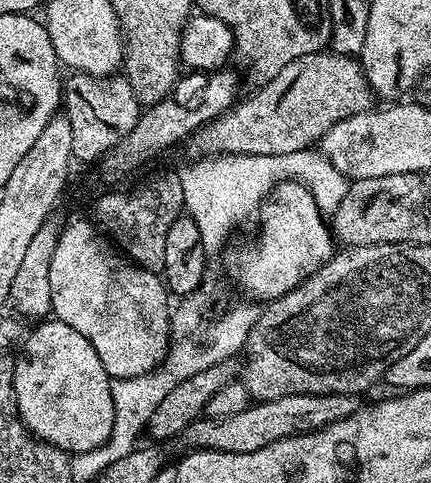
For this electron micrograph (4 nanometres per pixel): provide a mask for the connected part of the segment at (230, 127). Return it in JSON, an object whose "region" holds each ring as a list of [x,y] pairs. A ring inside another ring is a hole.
{"region":[[[320,52],[290,62],[252,98],[220,115],[214,125],[228,155],[297,153],[314,147],[318,138],[326,139],[335,126],[346,123],[353,115],[366,115],[371,98],[368,75],[354,57]]]}

